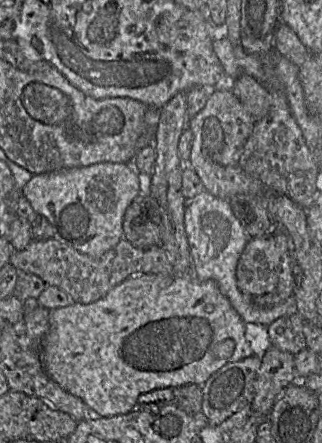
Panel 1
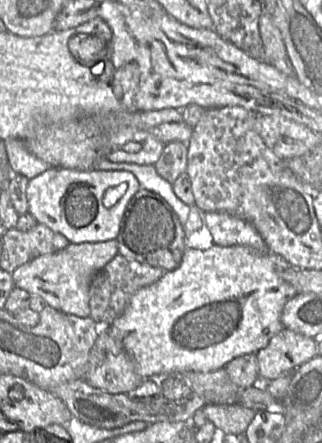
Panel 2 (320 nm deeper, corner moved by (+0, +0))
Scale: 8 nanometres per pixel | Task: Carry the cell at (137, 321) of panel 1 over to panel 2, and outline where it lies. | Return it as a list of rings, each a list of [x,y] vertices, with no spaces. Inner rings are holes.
[[[214,244],[212,247],[206,250],[187,248],[184,251],[180,265],[176,269],[165,272],[163,276],[156,282],[139,289],[132,296],[124,313],[115,319],[108,327],[100,328],[109,329],[110,334],[116,340],[121,342],[125,351],[133,361],[137,373],[144,379],[179,375],[187,371],[206,373],[224,368],[228,362],[238,356],[245,354],[256,354],[260,349],[268,345],[270,339],[275,334],[284,328],[280,319],[282,310],[285,304],[294,296],[296,296],[297,292],[291,284],[283,280],[279,275],[278,265],[288,266],[289,264],[285,260],[272,253],[260,254],[252,248],[242,245],[223,247]]]

